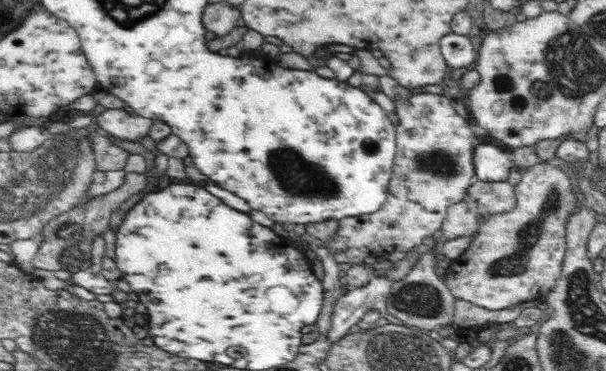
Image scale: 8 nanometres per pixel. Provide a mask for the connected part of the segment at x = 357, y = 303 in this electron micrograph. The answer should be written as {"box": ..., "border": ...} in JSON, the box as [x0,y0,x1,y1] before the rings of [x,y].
{"box":[327,275,393,344],"border":[[[374,275],[366,286],[353,287],[341,295],[332,306],[327,339],[332,344],[341,340],[368,311],[378,310],[381,316],[388,314],[386,303],[393,283],[386,275]]]}

